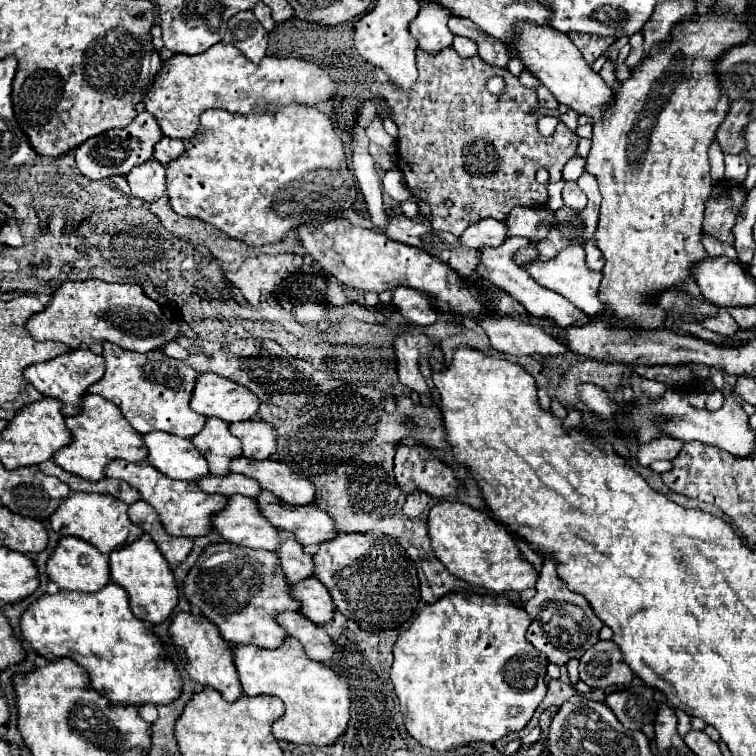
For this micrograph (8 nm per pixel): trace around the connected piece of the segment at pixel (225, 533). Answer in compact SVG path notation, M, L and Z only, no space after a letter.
M234 494L226 506L212 516L212 528L230 544L246 548L278 548L278 530L258 512L254 498Z

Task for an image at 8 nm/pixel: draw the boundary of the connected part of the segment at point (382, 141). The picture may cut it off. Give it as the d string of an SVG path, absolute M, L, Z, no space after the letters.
M376 118L368 128L366 128L366 134L370 138L370 142L382 146L384 150L396 150L396 140L382 128L382 120Z

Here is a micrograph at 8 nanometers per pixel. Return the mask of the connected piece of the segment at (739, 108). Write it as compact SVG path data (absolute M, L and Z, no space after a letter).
M734 102L724 118L724 122L718 126L716 130L716 138L722 146L722 152L730 152L730 154L742 154L746 150L746 140L742 136L744 126L748 124L748 110L750 110L750 102Z

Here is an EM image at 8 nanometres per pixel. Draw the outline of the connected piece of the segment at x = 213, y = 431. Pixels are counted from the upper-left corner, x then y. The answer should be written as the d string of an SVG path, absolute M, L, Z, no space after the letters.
M206 418L204 430L190 440L206 458L210 474L216 476L228 474L228 462L236 456L242 456L240 440L230 434L228 424L220 418Z

